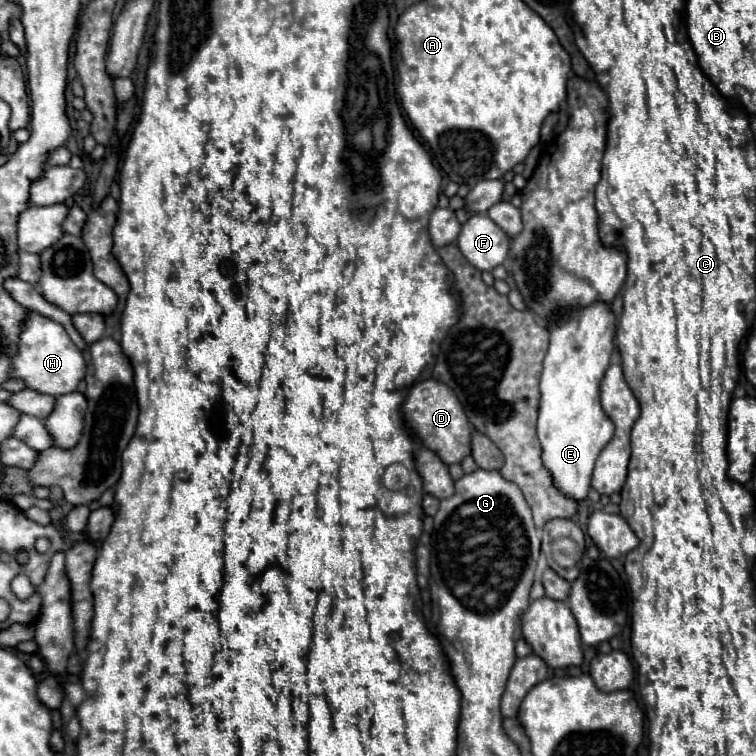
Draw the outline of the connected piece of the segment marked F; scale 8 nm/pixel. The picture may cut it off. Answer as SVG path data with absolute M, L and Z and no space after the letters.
M474 214L458 236L458 248L464 258L478 270L494 270L504 264L510 250L510 238L482 214Z

